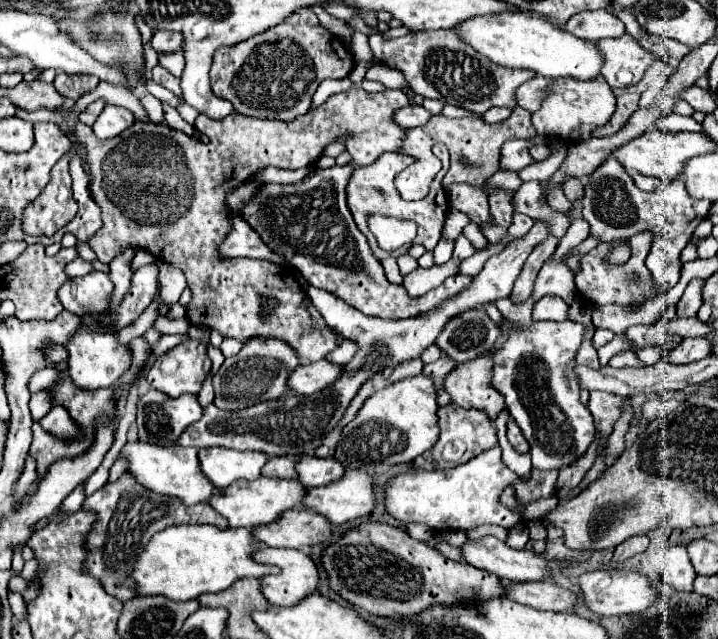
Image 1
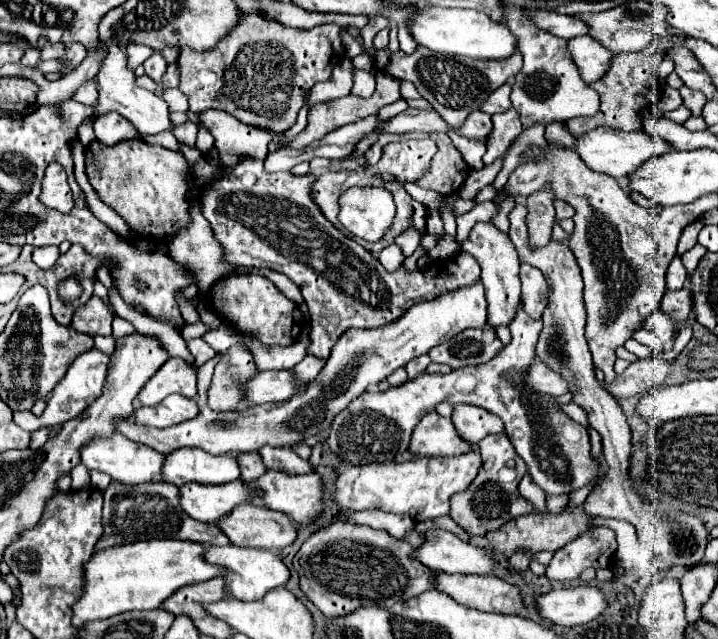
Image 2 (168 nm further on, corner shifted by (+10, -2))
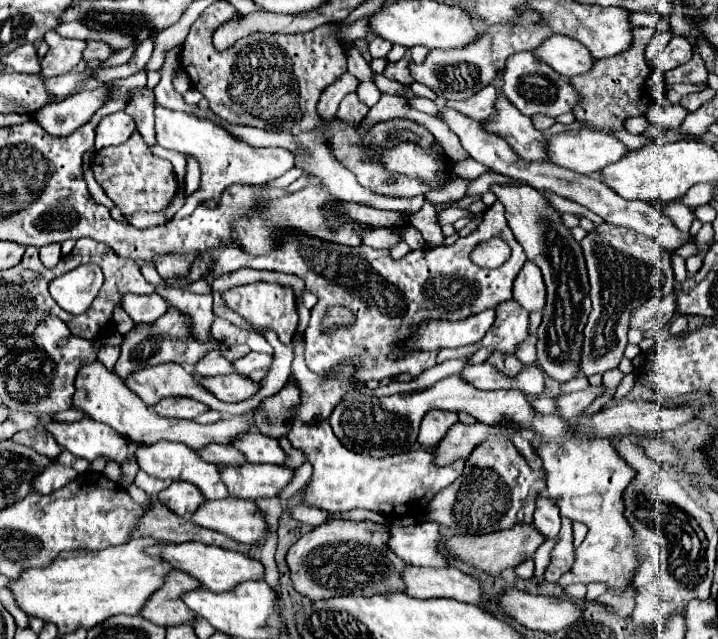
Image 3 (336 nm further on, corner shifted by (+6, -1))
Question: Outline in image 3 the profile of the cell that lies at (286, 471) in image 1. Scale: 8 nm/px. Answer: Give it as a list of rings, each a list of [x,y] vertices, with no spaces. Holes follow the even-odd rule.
[[[208,445],[206,449],[202,449],[198,453],[204,461],[216,463],[216,465],[238,467],[238,463],[246,463],[244,455],[240,455],[240,451],[236,451],[236,447],[232,447],[232,445]]]

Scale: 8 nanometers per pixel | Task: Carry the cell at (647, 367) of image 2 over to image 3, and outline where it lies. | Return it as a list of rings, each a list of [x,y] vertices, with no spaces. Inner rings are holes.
[[[588,385],[584,391],[576,391],[576,393],[568,393],[568,395],[562,395],[558,397],[558,409],[560,409],[560,417],[568,419],[568,421],[576,421],[582,411],[596,399],[600,397],[602,393],[606,391],[606,385]]]

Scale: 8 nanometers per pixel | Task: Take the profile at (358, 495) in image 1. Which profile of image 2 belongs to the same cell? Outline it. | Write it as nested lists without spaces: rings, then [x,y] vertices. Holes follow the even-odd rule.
[[[266,470],[260,478],[246,482],[246,488],[256,494],[258,490],[262,492],[260,496],[252,496],[262,500],[262,504],[270,510],[278,510],[284,512],[288,516],[292,516],[292,520],[296,524],[310,524],[312,520],[318,518],[318,514],[322,512],[322,500],[320,500],[320,476],[316,472],[310,474],[298,474],[298,476],[290,476],[286,472],[276,472],[276,470]]]

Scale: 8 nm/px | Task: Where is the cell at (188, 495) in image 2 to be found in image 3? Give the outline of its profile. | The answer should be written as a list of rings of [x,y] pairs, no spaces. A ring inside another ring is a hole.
[[[174,481],[168,489],[160,491],[158,499],[168,509],[186,519],[190,519],[196,513],[196,507],[200,507],[200,503],[204,503],[204,495],[200,495],[200,489],[196,485],[180,481]]]

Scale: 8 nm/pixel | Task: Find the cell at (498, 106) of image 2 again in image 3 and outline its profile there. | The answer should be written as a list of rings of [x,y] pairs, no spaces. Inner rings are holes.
[[[490,83],[488,87],[478,91],[474,97],[470,97],[466,101],[446,101],[446,105],[472,119],[484,121],[484,119],[488,119],[488,115],[492,115],[492,111],[496,111],[494,105],[496,105],[498,91],[500,91],[500,83]]]

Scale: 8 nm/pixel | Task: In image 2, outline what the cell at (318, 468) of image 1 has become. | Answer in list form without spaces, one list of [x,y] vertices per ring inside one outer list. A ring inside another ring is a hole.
[[[264,446],[258,450],[262,456],[262,462],[268,470],[280,470],[288,474],[306,474],[312,470],[308,460],[302,460],[292,448],[274,448],[274,446]]]

